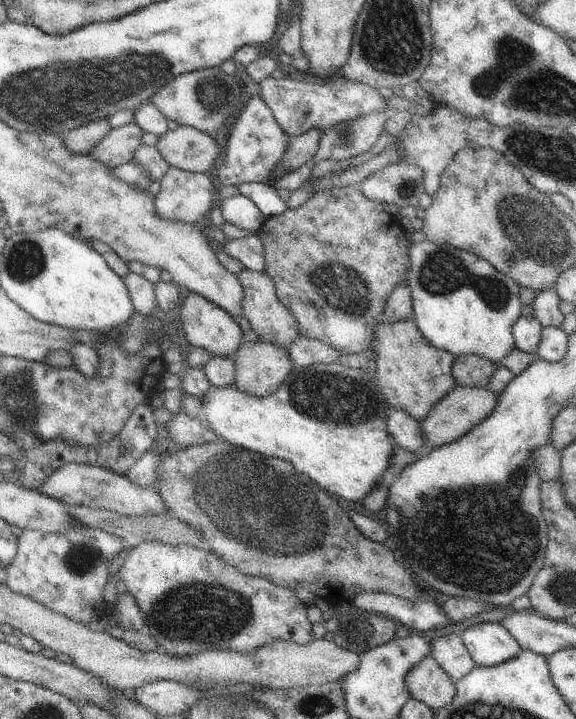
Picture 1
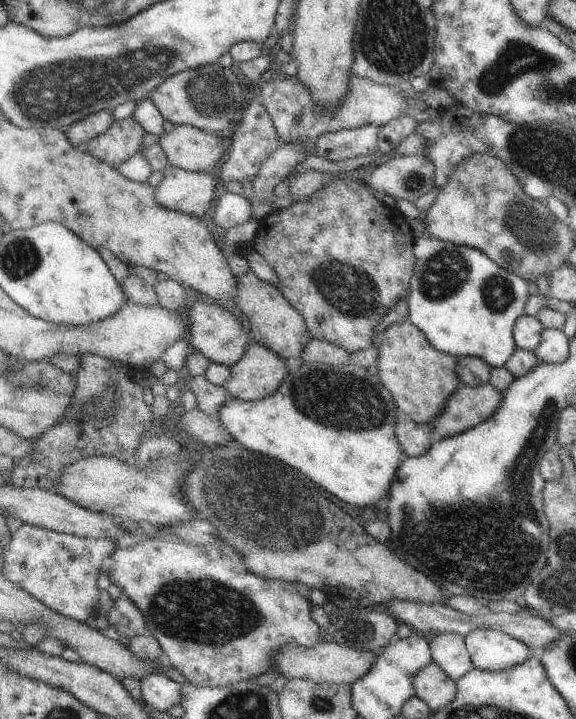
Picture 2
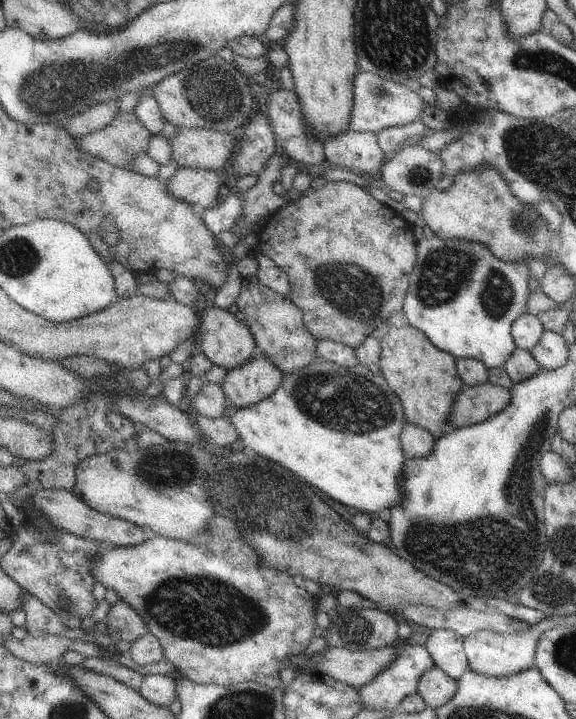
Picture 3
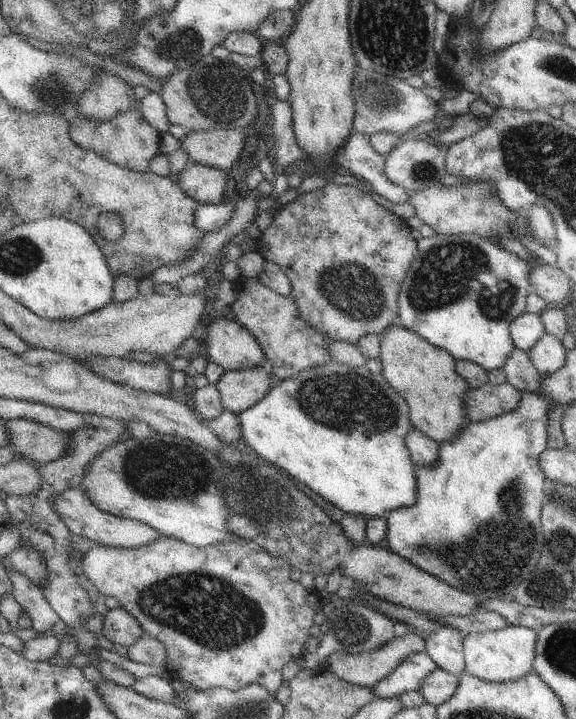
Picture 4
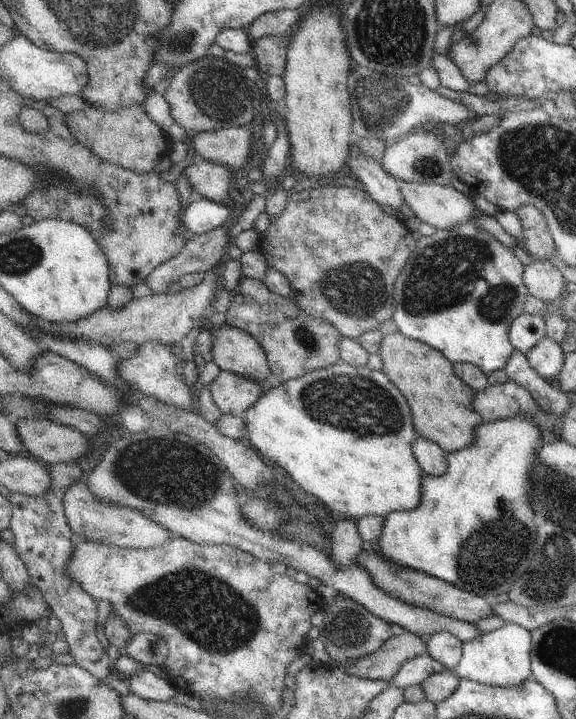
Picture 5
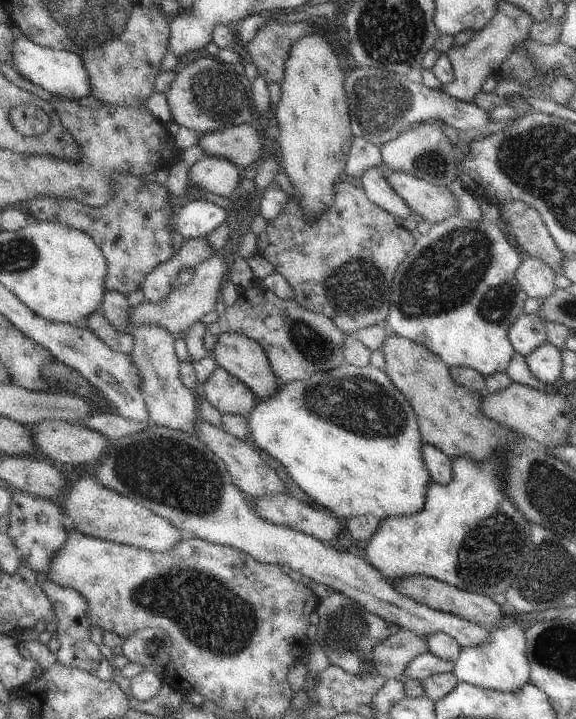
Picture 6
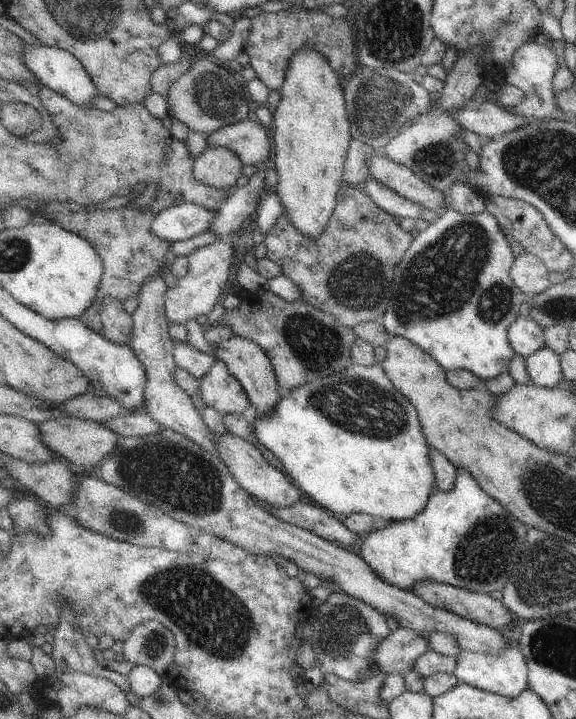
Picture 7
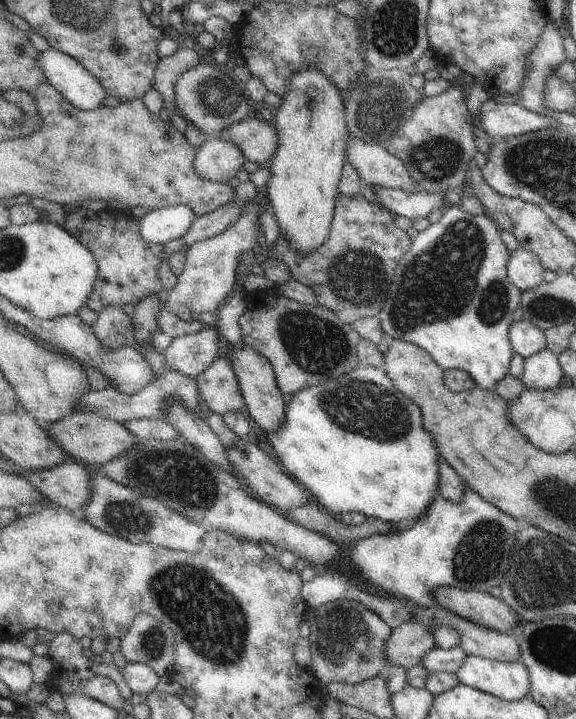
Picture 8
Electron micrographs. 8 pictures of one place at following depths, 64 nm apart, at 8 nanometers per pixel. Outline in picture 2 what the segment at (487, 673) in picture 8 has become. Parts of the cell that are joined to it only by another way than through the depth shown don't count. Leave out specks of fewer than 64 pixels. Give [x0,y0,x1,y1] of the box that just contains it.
[464,628,536,670]

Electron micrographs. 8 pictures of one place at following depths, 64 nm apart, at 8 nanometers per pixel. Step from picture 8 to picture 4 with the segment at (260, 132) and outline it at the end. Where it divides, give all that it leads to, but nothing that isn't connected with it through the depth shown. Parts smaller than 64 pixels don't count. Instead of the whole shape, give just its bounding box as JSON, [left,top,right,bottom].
[180,128,249,171]

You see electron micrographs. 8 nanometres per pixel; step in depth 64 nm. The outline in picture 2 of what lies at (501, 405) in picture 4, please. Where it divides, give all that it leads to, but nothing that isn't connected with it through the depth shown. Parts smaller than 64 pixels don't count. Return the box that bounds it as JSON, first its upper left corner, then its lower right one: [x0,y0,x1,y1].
[430,382,505,440]

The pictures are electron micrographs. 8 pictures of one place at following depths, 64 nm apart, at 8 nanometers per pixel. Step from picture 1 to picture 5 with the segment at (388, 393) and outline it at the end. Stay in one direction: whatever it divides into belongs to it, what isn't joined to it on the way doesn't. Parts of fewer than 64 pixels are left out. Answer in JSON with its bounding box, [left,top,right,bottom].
[378,330,486,454]

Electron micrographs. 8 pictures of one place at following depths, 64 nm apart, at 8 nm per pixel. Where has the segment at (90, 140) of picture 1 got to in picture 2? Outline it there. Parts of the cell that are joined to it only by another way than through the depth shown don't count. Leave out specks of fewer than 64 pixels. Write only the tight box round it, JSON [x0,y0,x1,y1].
[66,109,113,148]

